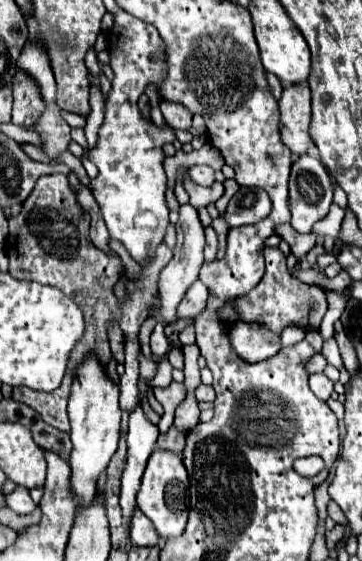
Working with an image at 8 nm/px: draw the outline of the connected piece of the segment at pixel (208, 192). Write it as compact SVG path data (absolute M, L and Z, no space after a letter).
M184 173L184 189L190 195L190 205L194 207L206 207L208 203L214 203L222 197L224 193L224 185L222 183L214 183L210 187L200 187L196 183L192 183L192 179L188 179L188 173Z

